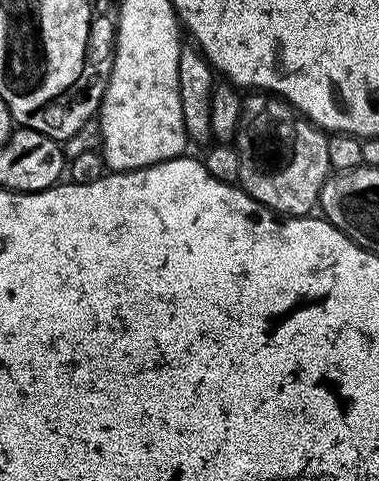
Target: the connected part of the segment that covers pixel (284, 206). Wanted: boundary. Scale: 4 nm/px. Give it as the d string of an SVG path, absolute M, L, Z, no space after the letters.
M250 92L241 102L241 122L235 138L240 188L278 215L310 216L318 208L321 188L331 175L328 142L325 130L305 120L288 101L271 93Z

